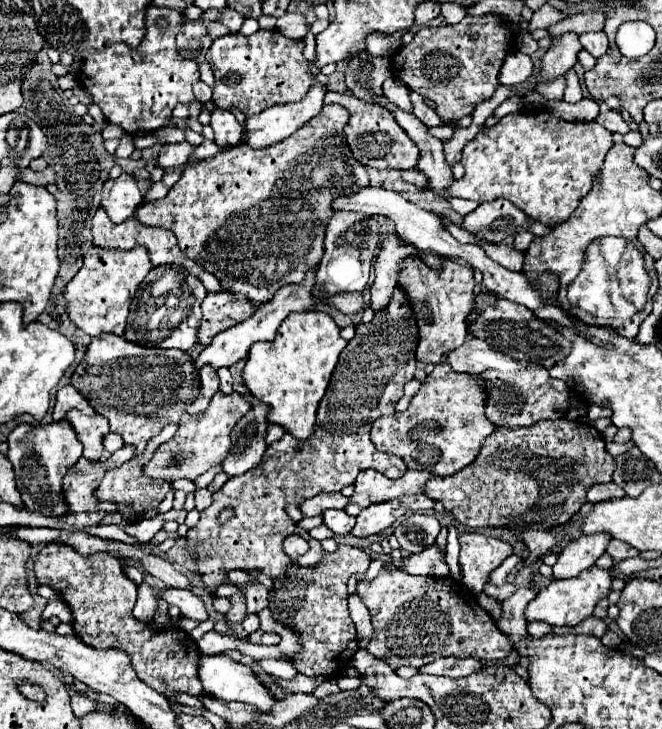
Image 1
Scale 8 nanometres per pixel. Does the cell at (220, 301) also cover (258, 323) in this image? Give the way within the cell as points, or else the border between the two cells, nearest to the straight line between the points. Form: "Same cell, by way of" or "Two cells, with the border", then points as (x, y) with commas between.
Two cells, with the border (205, 348), (211, 345), (213, 338), (217, 334), (228, 330), (231, 326), (236, 326), (239, 322), (244, 322), (253, 314), (256, 314), (259, 306)

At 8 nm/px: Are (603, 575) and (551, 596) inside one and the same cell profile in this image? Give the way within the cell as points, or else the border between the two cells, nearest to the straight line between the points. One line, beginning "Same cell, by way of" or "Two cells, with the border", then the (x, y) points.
Same cell, by way of (593, 584), (585, 594)

